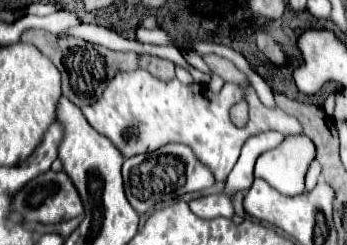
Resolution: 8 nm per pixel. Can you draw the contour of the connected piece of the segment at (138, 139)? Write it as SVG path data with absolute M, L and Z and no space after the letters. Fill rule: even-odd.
M135 69L131 73L117 73L111 81L109 87L105 89L105 95L93 105L87 105L81 109L89 125L105 135L119 151L121 155L133 157L145 151L155 151L157 147L165 143L185 143L193 149L197 159L205 163L217 181L225 181L229 171L239 159L239 151L243 143L259 133L259 131L269 131L275 129L283 135L293 135L293 133L303 133L299 121L287 113L283 113L279 107L267 109L255 89L247 87L237 87L233 83L225 83L221 93L213 95L205 87L189 87L179 83L177 79L173 81L159 81L145 69ZM241 99L247 99L249 103L249 121L245 127L235 127L229 119L229 111L235 103Z

